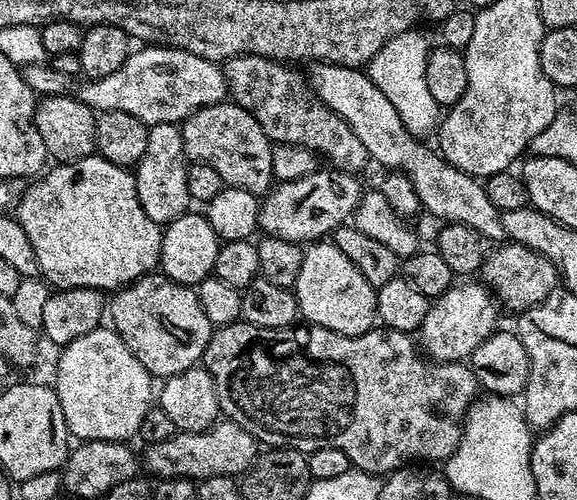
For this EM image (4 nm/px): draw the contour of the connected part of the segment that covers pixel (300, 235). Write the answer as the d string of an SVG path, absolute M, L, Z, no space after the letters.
M317 169L306 177L298 177L298 181L277 182L267 195L260 199L259 230L265 236L273 235L282 241L294 241L301 245L323 240L331 236L337 227L345 226L355 216L356 206L360 204L362 186L355 174L335 169L324 171Z

